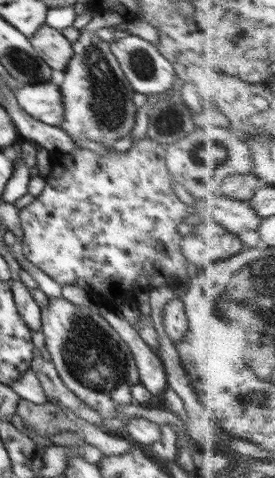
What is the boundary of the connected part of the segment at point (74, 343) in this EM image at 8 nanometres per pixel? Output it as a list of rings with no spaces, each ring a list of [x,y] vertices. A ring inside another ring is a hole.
[[[63,296],[49,297],[48,306],[40,308],[40,310],[42,314],[41,331],[45,336],[44,346],[51,356],[50,361],[55,365],[59,378],[83,404],[97,412],[102,421],[115,418],[119,406],[133,402],[132,386],[140,382],[135,358],[133,358],[128,344],[121,340],[121,336],[103,316],[89,308],[77,306]]]

